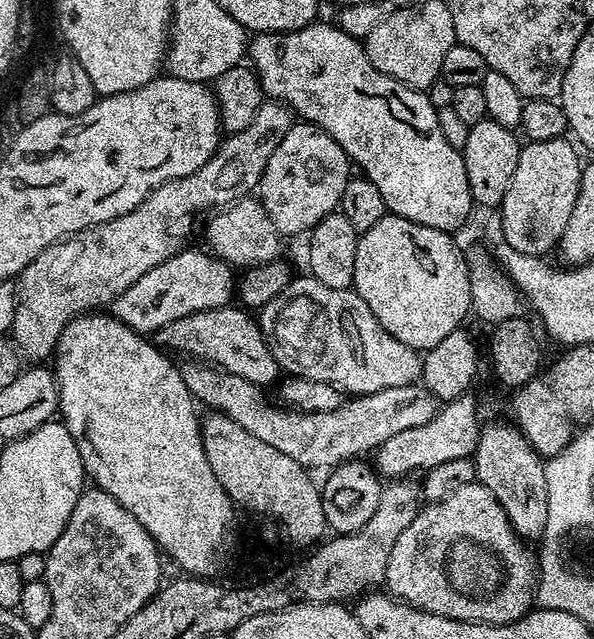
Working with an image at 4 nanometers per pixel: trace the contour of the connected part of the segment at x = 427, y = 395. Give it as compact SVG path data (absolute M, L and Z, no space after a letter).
M186 360L186 363L181 363L180 369L182 371L182 379L184 384L188 388L188 392L194 398L195 403L208 406L211 411L217 411L220 414L223 414L226 417L230 417L240 424L240 427L244 428L245 431L252 433L259 440L264 440L267 444L272 444L273 448L276 448L277 451L284 452L285 455L292 457L292 459L298 461L305 468L312 468L315 466L316 469L325 471L327 468L333 468L339 466L342 462L353 462L355 460L361 459L363 456L366 456L366 453L377 451L380 444L384 444L384 440L389 440L392 436L397 436L399 432L405 432L407 428L416 428L420 424L428 424L428 420L432 420L432 416L437 414L440 409L439 399L435 398L434 393L430 390L427 390L425 386L421 384L404 384L400 388L384 388L380 392L372 392L371 394L360 394L354 397L351 397L349 400L343 401L343 404L340 408L332 408L332 412L312 412L311 410L300 410L297 408L291 408L285 404L277 404L278 406L273 406L272 403L266 399L267 391L263 387L252 384L248 380L244 380L244 376L236 376L232 372L223 370L213 364L203 364L197 360Z

